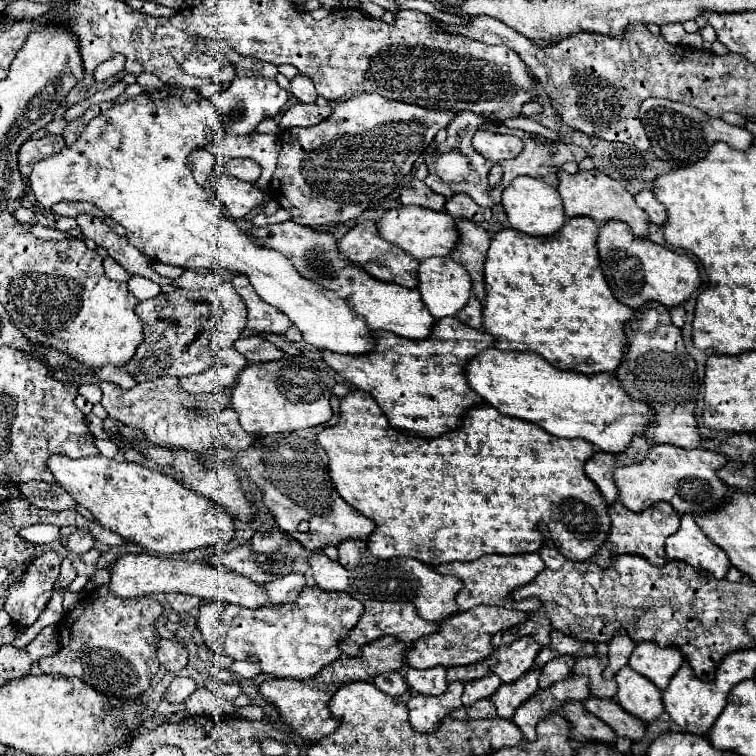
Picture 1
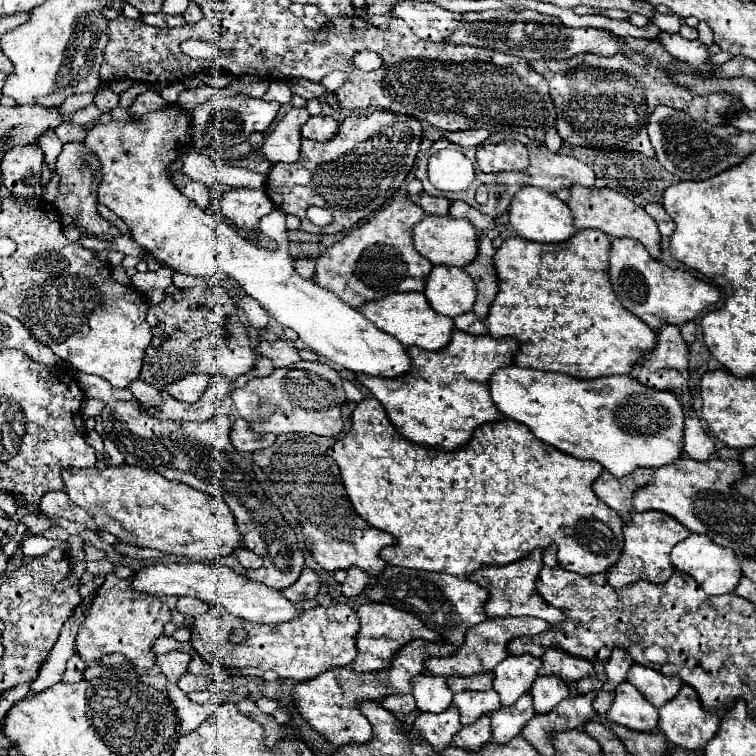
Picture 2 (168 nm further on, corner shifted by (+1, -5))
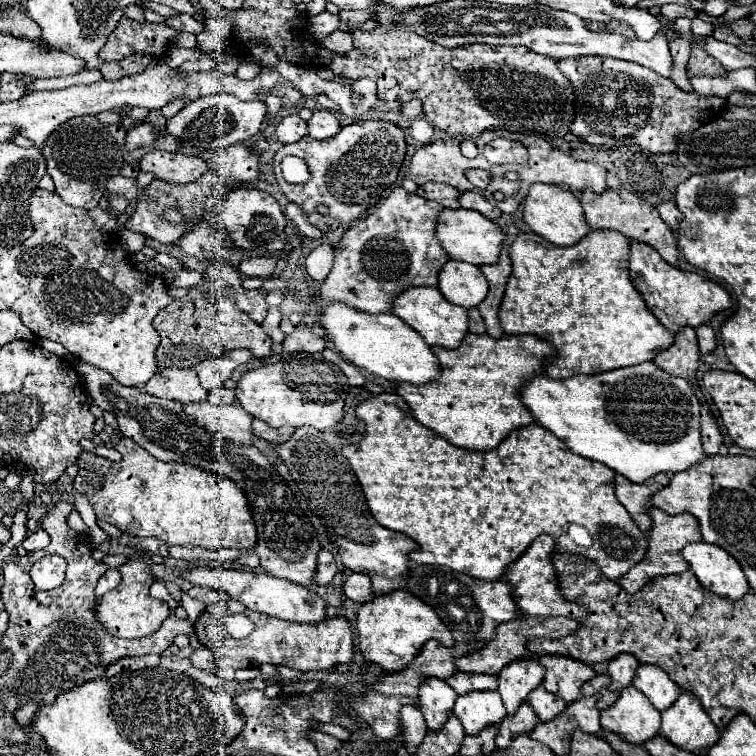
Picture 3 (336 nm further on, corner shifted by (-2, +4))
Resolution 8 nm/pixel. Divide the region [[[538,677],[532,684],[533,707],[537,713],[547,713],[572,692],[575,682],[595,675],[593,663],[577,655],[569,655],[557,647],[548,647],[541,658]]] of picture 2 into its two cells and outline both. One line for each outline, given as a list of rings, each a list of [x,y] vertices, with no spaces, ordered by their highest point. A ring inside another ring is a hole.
[[[548,647],[541,658],[540,675],[558,675],[574,686],[575,682],[586,676],[595,675],[593,663],[577,655],[569,655],[557,647]]]
[[[540,675],[532,684],[533,707],[537,713],[547,713],[573,692],[573,685],[558,675]]]

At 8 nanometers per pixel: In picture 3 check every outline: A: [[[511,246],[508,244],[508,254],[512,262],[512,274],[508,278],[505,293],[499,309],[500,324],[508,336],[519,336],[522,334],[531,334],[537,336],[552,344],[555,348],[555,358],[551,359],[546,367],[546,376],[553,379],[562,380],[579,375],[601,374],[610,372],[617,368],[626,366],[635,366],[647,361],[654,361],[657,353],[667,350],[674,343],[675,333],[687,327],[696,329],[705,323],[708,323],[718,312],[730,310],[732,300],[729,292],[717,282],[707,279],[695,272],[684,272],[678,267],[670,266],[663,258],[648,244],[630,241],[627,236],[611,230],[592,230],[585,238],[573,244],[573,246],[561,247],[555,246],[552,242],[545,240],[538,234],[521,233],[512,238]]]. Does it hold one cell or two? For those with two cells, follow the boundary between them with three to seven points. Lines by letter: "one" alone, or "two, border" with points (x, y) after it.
A: two, border (631, 241), (627, 262), (630, 281), (645, 302), (646, 307), (674, 335)

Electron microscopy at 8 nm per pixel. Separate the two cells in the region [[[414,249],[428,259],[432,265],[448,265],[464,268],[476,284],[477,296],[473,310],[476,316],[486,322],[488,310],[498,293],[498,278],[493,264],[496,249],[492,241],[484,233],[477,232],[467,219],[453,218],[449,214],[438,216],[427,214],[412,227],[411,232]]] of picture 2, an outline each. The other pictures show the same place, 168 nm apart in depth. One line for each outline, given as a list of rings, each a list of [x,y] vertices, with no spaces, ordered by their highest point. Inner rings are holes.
[[[427,214],[412,227],[410,234],[414,249],[432,265],[463,268],[476,259],[480,233],[467,219],[453,218],[449,214],[446,216]]]
[[[480,233],[478,236],[477,245],[476,259],[463,268],[465,273],[470,275],[474,284],[476,284],[477,296],[473,306],[474,313],[478,318],[486,322],[492,300],[498,293],[498,278],[493,264],[496,249],[492,241],[484,233]]]

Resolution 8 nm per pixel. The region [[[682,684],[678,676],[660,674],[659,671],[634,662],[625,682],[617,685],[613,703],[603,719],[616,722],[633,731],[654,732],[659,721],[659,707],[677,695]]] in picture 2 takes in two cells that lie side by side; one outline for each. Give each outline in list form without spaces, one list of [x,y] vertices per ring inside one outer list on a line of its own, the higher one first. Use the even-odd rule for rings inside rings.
[[[636,662],[631,665],[626,680],[657,708],[677,695],[683,684],[678,676],[660,674],[659,671],[641,666]]]
[[[619,683],[610,710],[603,717],[628,729],[640,732],[654,732],[659,721],[659,708],[652,706],[648,699],[632,683]]]

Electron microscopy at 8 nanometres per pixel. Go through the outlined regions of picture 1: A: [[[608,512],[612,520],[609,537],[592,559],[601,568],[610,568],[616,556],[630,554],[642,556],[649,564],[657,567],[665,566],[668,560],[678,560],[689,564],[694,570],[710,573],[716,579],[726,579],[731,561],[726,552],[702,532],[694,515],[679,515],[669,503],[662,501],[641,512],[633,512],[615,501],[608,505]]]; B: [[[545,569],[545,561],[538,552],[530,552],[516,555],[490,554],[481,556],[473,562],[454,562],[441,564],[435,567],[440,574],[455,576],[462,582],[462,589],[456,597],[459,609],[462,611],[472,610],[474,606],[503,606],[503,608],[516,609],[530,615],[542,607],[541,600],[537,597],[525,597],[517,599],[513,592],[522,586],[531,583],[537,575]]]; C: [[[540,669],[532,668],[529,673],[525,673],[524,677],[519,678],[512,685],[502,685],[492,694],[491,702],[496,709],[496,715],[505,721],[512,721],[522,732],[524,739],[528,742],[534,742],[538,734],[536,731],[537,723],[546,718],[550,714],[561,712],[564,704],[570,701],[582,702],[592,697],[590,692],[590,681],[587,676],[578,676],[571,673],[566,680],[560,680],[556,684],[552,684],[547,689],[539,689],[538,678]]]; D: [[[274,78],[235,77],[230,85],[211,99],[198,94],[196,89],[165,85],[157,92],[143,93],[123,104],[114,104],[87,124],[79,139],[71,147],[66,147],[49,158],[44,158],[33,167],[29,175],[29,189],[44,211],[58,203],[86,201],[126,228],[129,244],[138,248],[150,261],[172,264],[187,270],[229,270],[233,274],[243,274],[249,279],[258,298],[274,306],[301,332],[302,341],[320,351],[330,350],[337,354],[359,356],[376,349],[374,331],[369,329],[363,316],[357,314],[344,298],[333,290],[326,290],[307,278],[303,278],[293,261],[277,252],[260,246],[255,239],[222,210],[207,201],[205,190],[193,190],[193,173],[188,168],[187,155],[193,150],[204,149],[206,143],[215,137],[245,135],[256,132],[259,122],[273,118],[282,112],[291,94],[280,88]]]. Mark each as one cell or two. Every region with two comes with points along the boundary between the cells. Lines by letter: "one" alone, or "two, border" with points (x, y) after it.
A: two, border (680, 515), (678, 527), (664, 541), (664, 552), (668, 559)
B: one
C: two, border (540, 689), (515, 711), (512, 720)
D: two, border (210, 99), (216, 108), (218, 120), (225, 133)

